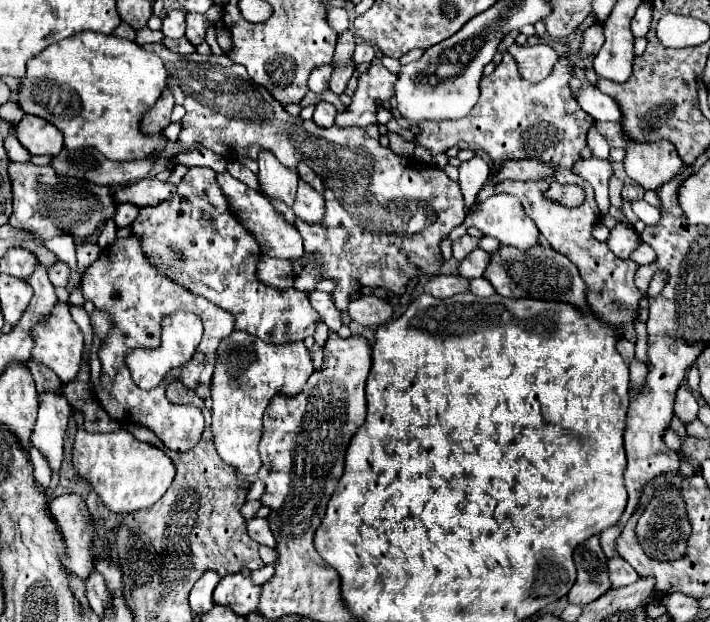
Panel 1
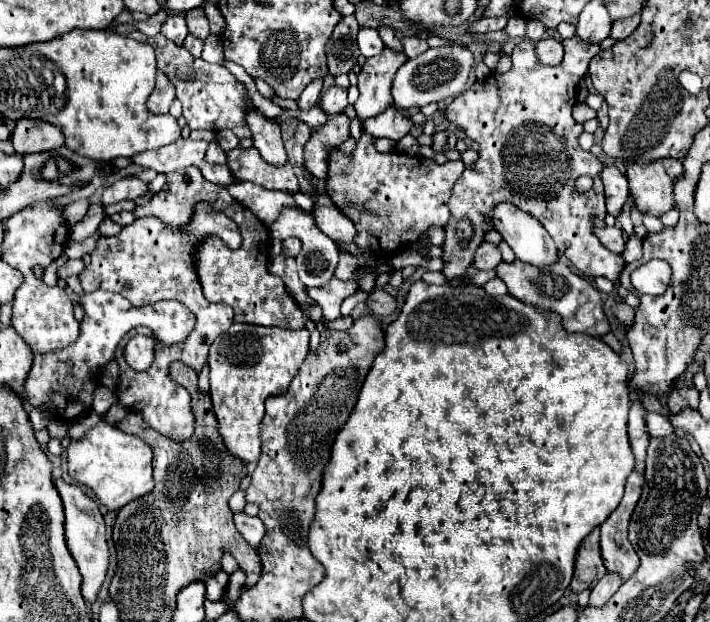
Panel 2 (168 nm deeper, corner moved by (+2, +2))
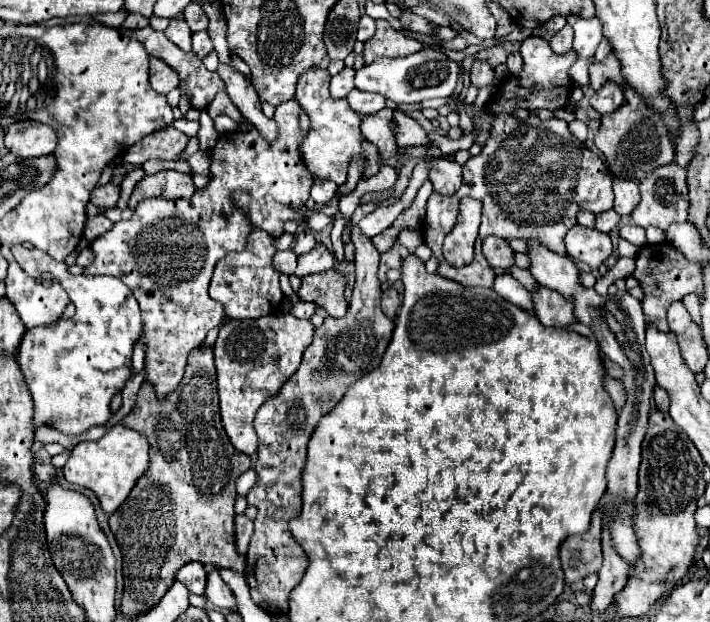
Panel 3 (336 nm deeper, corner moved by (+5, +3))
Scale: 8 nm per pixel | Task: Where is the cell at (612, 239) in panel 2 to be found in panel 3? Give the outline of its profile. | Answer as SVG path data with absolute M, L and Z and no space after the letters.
M573 225L565 235L567 255L597 269L611 255L611 239L607 233L597 229L587 229L583 225Z

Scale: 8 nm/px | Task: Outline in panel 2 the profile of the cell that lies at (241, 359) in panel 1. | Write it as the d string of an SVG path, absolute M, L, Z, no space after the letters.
M232 324L212 346L210 346L210 398L214 414L218 420L220 436L224 438L226 450L240 458L244 464L256 462L260 458L260 422L264 400L270 394L284 392L292 378L298 374L306 354L308 354L308 330L282 330L282 328L264 328L252 324Z

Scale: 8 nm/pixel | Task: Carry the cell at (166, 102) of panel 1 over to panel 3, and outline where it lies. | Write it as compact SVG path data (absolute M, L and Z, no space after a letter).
M157 57L149 59L149 75L151 75L151 87L161 95L167 95L171 89L179 85L177 73L173 73L173 69L169 69L169 65L165 65L165 61Z

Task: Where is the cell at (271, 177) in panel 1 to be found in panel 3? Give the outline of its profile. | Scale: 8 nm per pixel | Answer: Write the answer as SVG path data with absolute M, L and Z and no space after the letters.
M223 63L217 67L217 73L225 81L225 89L227 89L231 101L235 103L235 107L241 111L241 115L247 117L253 123L253 127L257 127L259 133L267 141L275 141L277 139L275 121L263 115L259 95L253 89L249 77L245 77L237 69L233 69L231 65L223 65Z

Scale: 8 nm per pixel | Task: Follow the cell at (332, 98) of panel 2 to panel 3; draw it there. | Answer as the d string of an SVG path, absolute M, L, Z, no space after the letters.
M345 67L341 73L337 73L331 79L331 95L333 97L347 97L347 93L355 87L353 85L353 77L355 77L355 69L353 67Z

